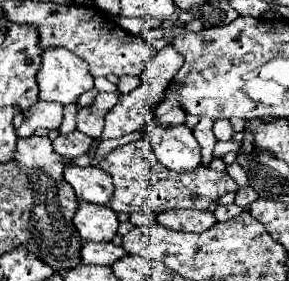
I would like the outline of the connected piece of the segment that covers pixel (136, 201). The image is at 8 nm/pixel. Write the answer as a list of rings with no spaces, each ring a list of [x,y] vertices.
[[[139,139],[129,145],[117,147],[107,153],[99,167],[113,179],[113,199],[107,203],[115,213],[163,213],[167,209],[199,209],[205,211],[211,203],[217,203],[225,193],[235,193],[239,187],[227,173],[217,173],[207,167],[199,167],[191,173],[175,173],[163,169],[148,141]]]

